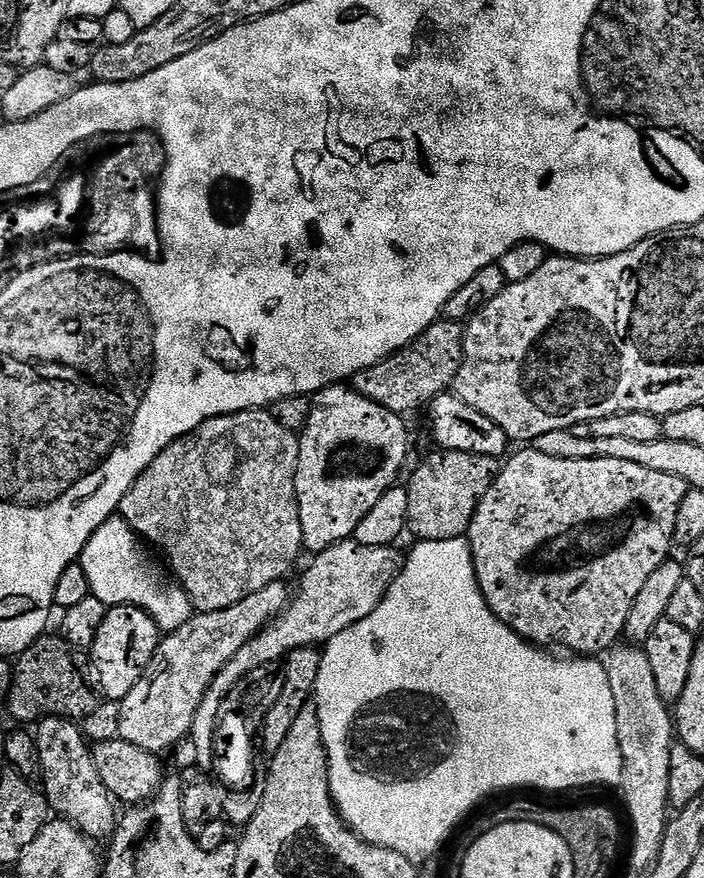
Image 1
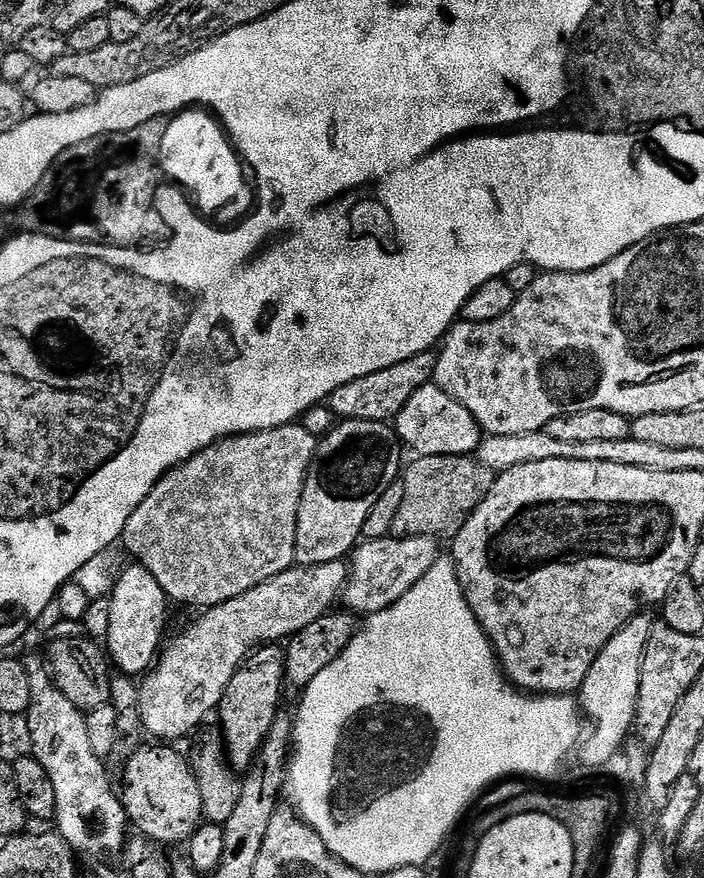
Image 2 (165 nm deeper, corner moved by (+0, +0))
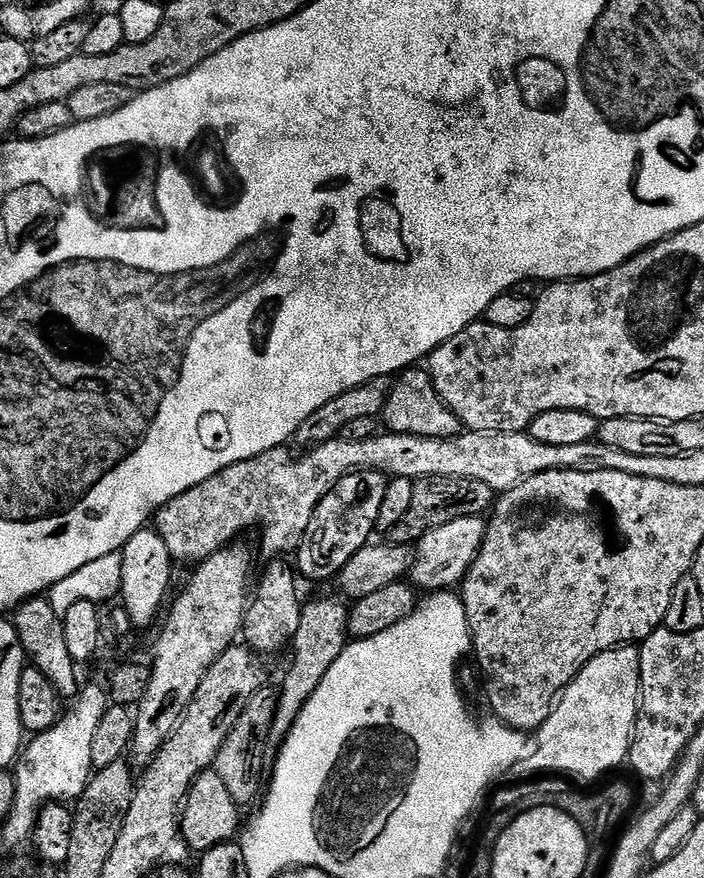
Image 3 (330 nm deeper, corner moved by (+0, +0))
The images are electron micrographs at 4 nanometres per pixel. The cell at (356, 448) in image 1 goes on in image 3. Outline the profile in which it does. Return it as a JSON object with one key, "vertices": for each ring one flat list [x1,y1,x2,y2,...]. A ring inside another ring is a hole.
{"vertices":[[353,474,343,476,339,482,318,502,312,515,310,526,304,535,294,560,299,571,312,580,328,580,339,577,340,570,362,550,369,541,372,531,377,531,382,502,384,501,384,488,368,488,363,475]]}

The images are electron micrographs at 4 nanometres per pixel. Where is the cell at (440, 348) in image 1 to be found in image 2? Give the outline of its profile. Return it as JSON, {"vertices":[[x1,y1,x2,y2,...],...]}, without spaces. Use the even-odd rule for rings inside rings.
{"vertices":[[429,350,422,354,414,354,406,358,406,362,394,362,394,366,386,366,386,370,374,370,374,374,366,374,363,383,370,386,377,384,378,387,384,388,375,396,374,393,368,392,363,396,353,385,338,386,328,397,326,403,329,408,335,410,343,419,346,420,365,420,366,422,392,422,396,416,406,406,406,402,414,397,426,385,433,383,436,374,436,357,435,351]]}

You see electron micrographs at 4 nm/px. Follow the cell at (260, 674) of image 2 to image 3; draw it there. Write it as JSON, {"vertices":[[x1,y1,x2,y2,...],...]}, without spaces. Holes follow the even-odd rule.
{"vertices":[[276,558,271,561,272,565,265,570,260,576,260,585,255,585,254,595,251,597,250,603,244,613,244,627,242,629,242,640,247,647,251,648,257,654,263,652,280,652,289,647,292,639,298,634,298,624,300,622,300,610,302,607,302,599,300,600,300,592,296,589,296,576,293,565,287,564,287,559]]}

